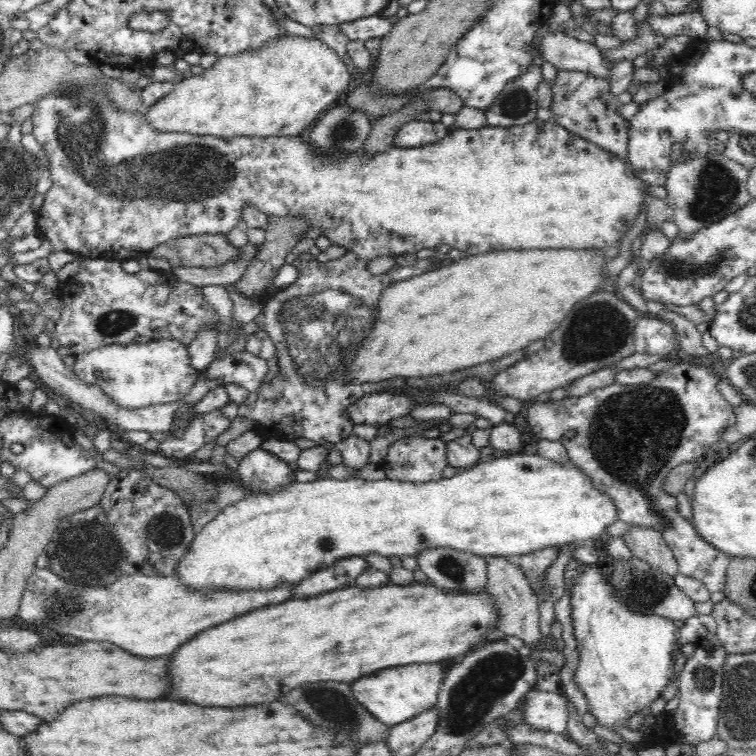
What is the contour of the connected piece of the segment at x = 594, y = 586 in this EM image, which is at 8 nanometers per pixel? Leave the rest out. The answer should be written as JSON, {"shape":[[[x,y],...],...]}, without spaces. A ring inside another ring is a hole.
{"shape":[[[594,563],[585,564],[582,574],[575,579],[570,592],[570,602],[576,650],[579,654],[574,682],[584,693],[587,710],[596,717],[599,726],[624,728],[628,718],[650,706],[654,700],[662,696],[664,688],[668,686],[674,672],[674,656],[676,644],[680,641],[680,629],[668,618],[658,617],[658,614],[639,614],[626,603],[622,603],[618,591]]]}

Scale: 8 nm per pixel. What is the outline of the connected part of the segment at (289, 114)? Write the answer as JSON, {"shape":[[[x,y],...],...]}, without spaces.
{"shape":[[[284,35],[268,41],[259,49],[218,57],[218,60],[200,75],[192,75],[173,83],[173,89],[162,100],[149,107],[144,115],[156,131],[183,132],[197,136],[208,134],[224,140],[240,136],[268,138],[303,135],[322,114],[346,95],[351,69],[350,64],[343,61],[325,42]]]}

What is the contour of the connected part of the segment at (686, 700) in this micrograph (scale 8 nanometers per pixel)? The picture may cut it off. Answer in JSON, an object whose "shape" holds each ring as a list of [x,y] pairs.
{"shape":[[[721,646],[695,648],[679,674],[679,704],[673,717],[675,732],[684,744],[700,744],[717,736],[719,708],[723,691],[723,666],[728,654]]]}

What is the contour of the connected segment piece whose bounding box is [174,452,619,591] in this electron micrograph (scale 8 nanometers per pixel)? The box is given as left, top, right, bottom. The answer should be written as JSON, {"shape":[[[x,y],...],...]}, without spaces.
{"shape":[[[515,452],[508,455],[495,455],[492,458],[484,459],[478,462],[471,470],[464,471],[461,474],[456,474],[452,478],[442,478],[437,482],[428,483],[408,483],[394,482],[392,479],[385,480],[334,480],[317,479],[314,482],[292,482],[290,486],[280,487],[278,490],[273,490],[267,493],[252,493],[246,498],[239,500],[236,504],[232,504],[220,511],[219,514],[208,524],[204,525],[201,532],[195,534],[192,540],[190,550],[186,552],[186,556],[182,558],[182,562],[178,564],[176,577],[190,589],[196,591],[209,591],[212,589],[232,589],[232,590],[266,590],[280,585],[298,585],[305,578],[308,578],[315,572],[320,572],[322,569],[328,568],[334,564],[336,560],[349,556],[366,556],[375,552],[382,556],[415,556],[420,551],[432,547],[446,547],[456,549],[458,551],[469,552],[481,557],[485,556],[501,556],[509,557],[528,554],[530,552],[538,552],[544,548],[560,547],[574,541],[596,540],[600,534],[606,533],[606,528],[610,524],[614,524],[618,520],[618,509],[614,499],[606,495],[602,489],[598,489],[592,483],[592,480],[572,461],[558,463],[552,461],[540,454],[526,454]]]}

